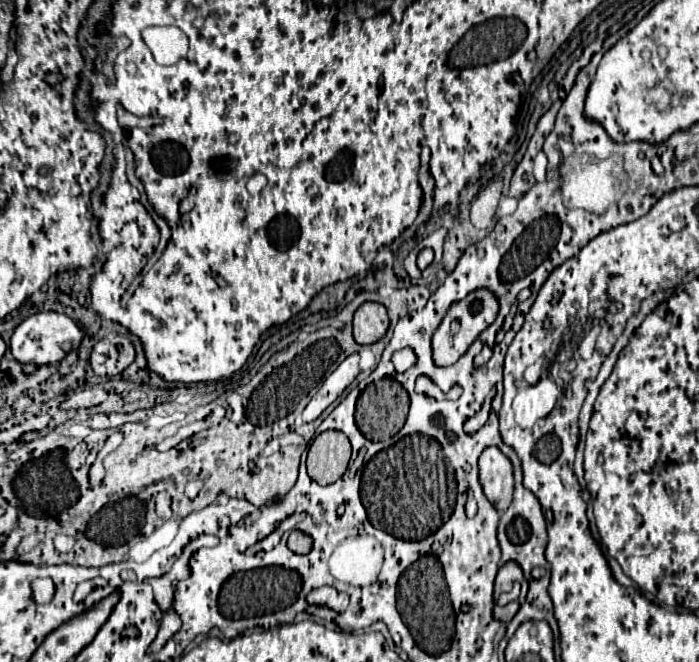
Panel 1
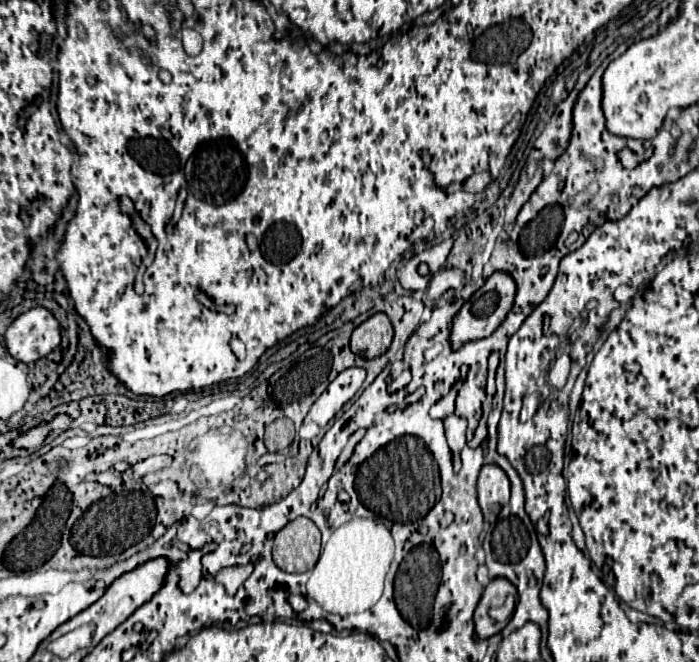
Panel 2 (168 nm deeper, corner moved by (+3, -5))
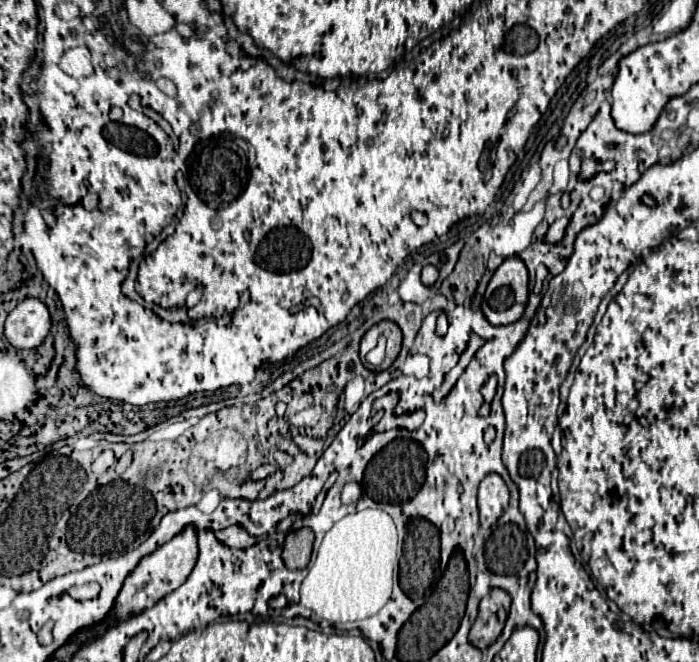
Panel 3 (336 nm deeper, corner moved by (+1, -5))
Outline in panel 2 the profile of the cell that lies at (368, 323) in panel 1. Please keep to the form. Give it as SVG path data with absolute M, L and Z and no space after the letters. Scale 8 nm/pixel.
M383 313L371 315L351 333L351 351L357 355L365 355L367 359L379 357L385 353L393 339L393 327Z

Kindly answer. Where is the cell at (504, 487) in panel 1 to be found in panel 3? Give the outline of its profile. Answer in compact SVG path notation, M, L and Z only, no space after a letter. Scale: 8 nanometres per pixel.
M489 473L479 485L479 521L483 529L489 529L497 523L503 515L505 507L509 505L509 489L505 481L497 473Z

